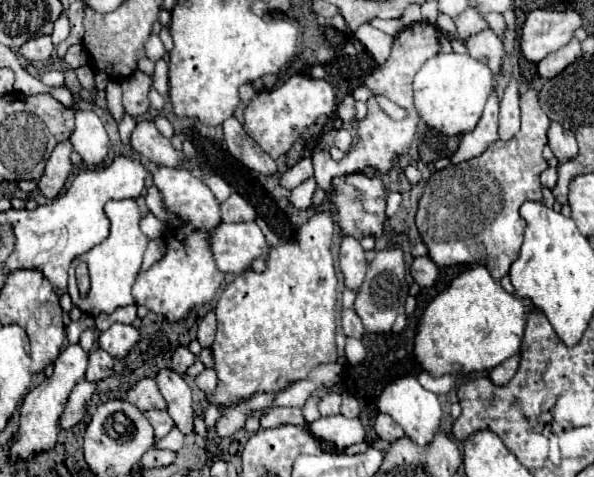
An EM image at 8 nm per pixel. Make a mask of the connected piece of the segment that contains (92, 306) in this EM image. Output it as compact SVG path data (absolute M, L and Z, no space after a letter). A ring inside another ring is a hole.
M111 200L105 204L105 214L111 220L111 234L107 240L103 240L101 244L97 244L93 250L89 250L87 254L81 254L73 260L73 266L69 268L69 296L73 300L75 306L81 308L83 314L89 316L99 316L101 312L113 312L119 306L131 306L135 304L133 296L131 296L131 286L141 270L141 262L143 262L143 254L145 248L149 244L149 238L141 232L139 222L143 218L141 208L137 204L137 200ZM81 262L89 264L89 276L91 276L91 290L87 296L79 294L77 282L75 282L75 266Z

